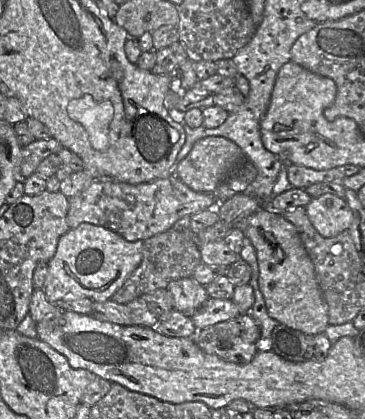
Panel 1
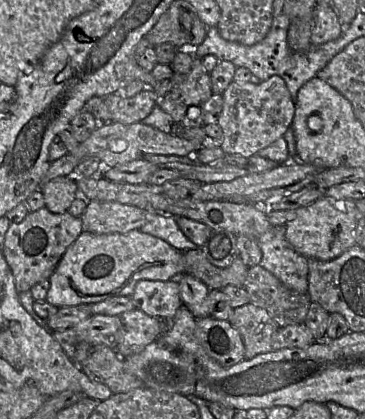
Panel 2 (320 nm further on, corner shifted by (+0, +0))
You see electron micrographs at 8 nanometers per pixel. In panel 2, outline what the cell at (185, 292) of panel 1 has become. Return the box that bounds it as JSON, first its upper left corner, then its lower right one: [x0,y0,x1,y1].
[131,280,182,320]

